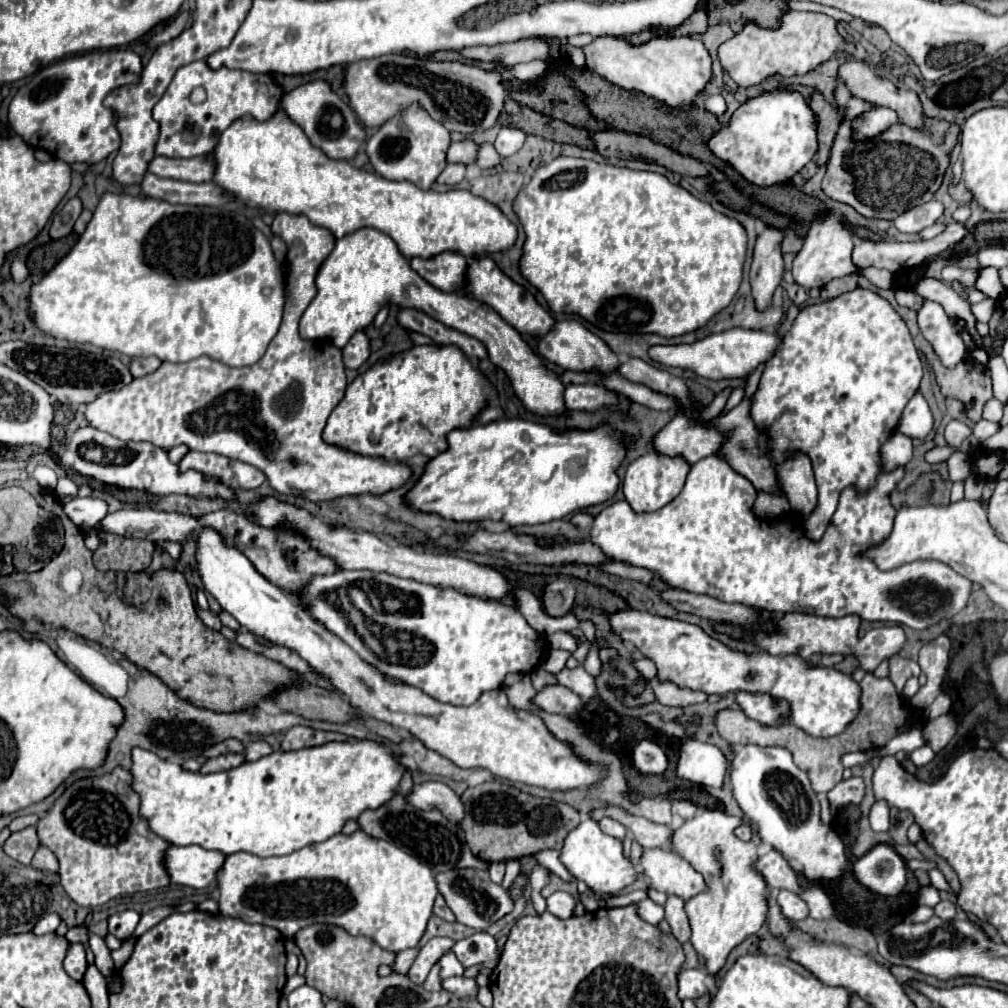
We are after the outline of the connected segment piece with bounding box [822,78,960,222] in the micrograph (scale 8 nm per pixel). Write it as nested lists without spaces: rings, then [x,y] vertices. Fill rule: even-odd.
[[[838,78],[834,88],[834,104],[838,106],[842,114],[842,122],[838,128],[838,134],[834,138],[830,158],[826,164],[826,176],[822,180],[822,190],[828,198],[852,206],[858,214],[862,214],[868,220],[894,220],[902,212],[920,206],[924,202],[930,202],[936,194],[936,190],[942,184],[944,172],[950,164],[950,154],[956,146],[960,126],[950,124],[946,136],[936,142],[934,136],[926,128],[910,128],[906,124],[892,124],[888,130],[880,132],[872,142],[872,176],[868,178],[868,142],[854,140],[852,138],[852,118],[862,116],[864,112],[878,108],[874,102],[866,102],[858,96],[854,96],[842,78]],[[882,142],[888,142],[890,148],[882,152]],[[854,154],[856,154],[856,168],[854,168]]]

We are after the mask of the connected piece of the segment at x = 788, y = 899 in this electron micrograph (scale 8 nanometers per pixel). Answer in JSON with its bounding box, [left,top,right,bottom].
[776,890,808,920]

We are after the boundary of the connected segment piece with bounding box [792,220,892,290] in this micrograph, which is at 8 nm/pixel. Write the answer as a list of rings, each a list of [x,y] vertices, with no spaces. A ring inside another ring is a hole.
[[[814,220],[814,224],[808,230],[802,250],[796,254],[796,258],[792,262],[794,282],[798,286],[810,290],[810,288],[822,288],[824,284],[828,284],[834,278],[858,274],[858,276],[864,276],[876,288],[892,288],[892,272],[878,270],[878,268],[860,270],[852,262],[852,248],[854,248],[852,236],[850,236],[850,232],[846,232],[846,228],[842,228],[842,224],[838,224],[838,220]]]

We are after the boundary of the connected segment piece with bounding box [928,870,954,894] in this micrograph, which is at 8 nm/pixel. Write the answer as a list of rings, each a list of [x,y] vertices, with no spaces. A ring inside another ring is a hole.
[[[930,870],[928,874],[930,874],[930,880],[932,880],[932,886],[934,886],[934,888],[938,888],[938,890],[944,890],[944,892],[950,892],[950,894],[954,894],[954,890],[950,888],[948,880],[944,878],[944,874],[942,874],[940,870]]]

